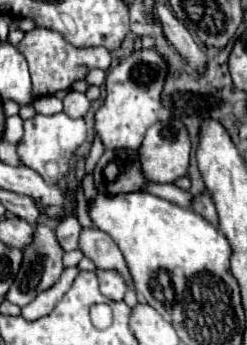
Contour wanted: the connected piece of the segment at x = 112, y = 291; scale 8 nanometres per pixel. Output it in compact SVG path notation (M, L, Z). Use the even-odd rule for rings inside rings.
M96 269L96 275L100 281L100 293L112 301L122 301L128 289L122 277L116 271L100 271L100 269Z

